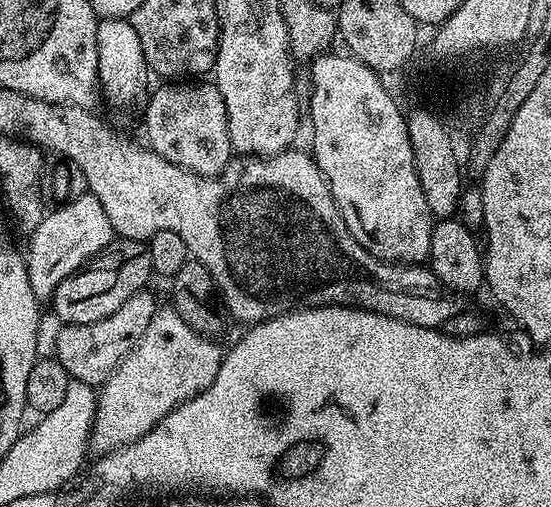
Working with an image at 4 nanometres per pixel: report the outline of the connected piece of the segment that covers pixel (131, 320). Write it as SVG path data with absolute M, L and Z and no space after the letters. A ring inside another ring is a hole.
M150 289L138 290L117 312L105 316L105 320L97 320L89 324L67 324L62 327L63 331L55 338L54 357L65 368L68 376L76 382L84 382L96 388L107 381L107 377L114 372L125 360L125 356L141 340L145 328L149 328L149 320L153 320L157 303L150 294Z

